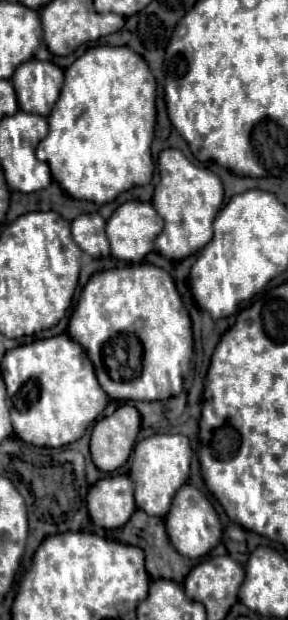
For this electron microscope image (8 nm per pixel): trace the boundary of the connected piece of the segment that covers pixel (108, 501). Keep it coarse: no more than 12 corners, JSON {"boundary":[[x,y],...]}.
{"boundary":[[127,476],[97,480],[87,494],[95,526],[125,526],[135,512]]}

